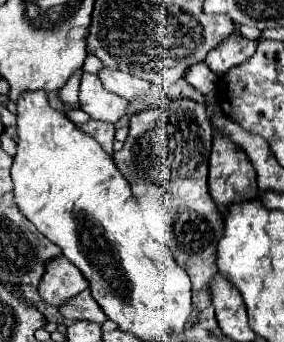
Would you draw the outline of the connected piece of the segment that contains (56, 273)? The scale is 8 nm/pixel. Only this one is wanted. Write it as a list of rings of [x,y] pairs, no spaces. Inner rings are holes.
[[[57,257],[53,265],[47,265],[47,273],[39,285],[39,295],[47,305],[61,307],[85,289],[89,289],[89,281],[83,273],[65,257]]]

